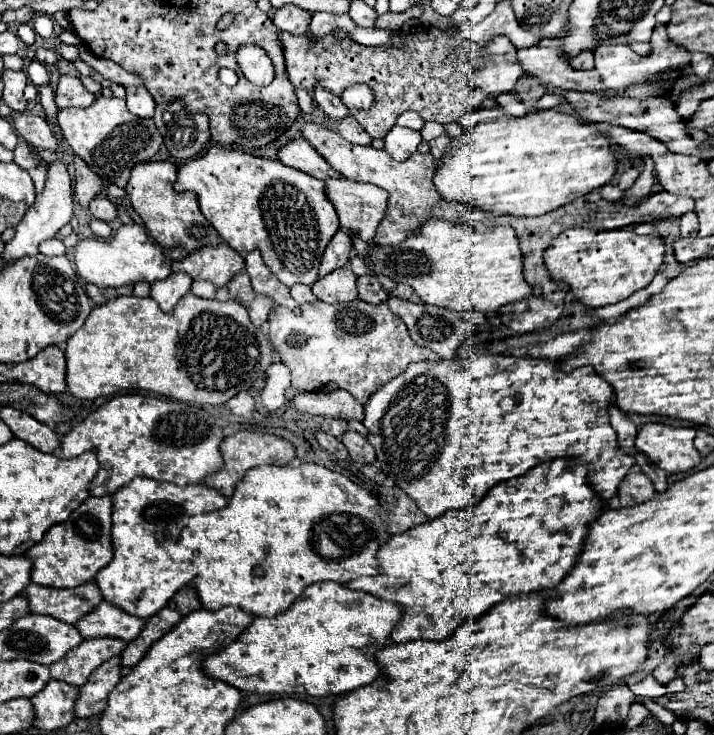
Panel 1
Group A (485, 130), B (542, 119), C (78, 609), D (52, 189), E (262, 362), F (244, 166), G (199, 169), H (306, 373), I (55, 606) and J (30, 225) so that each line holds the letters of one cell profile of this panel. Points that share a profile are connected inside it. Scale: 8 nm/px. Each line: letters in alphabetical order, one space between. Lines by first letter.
A B
C I
D J
E
F G
H

